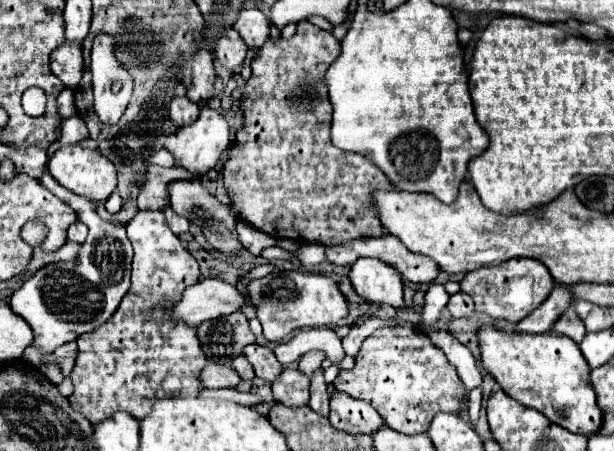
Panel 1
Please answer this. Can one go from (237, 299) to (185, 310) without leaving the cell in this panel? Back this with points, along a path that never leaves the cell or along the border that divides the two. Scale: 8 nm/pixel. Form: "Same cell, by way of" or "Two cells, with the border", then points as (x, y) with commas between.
Same cell, by way of (228, 308)

